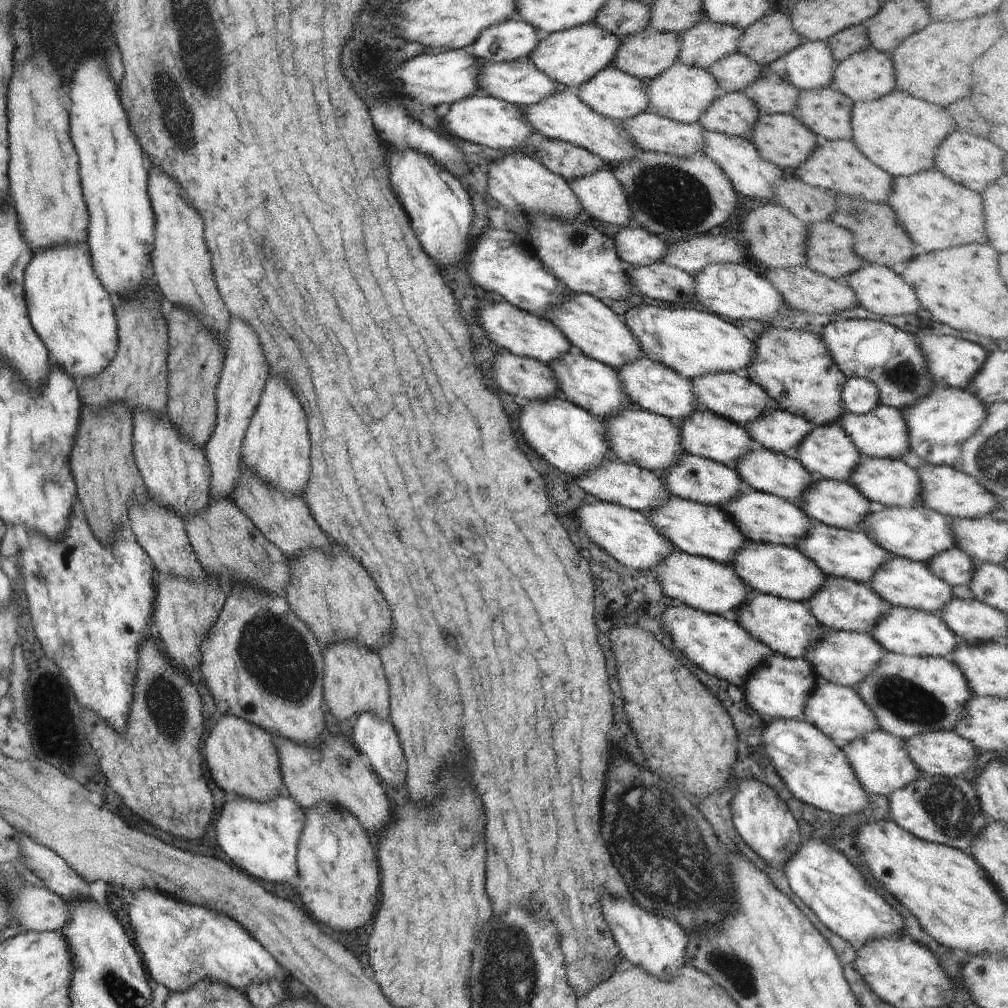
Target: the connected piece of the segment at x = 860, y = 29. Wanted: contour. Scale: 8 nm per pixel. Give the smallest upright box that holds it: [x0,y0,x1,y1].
[825,24,870,63]

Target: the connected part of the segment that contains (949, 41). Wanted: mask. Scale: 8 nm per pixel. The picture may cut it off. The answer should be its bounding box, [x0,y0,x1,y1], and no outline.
[889,16,1000,106]

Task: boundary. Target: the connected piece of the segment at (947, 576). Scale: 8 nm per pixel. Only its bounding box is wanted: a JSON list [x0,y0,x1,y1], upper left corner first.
[926,546,977,587]

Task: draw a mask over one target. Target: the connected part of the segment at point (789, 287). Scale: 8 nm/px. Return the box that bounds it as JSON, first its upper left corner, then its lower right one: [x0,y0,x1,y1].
[764,264,858,315]

